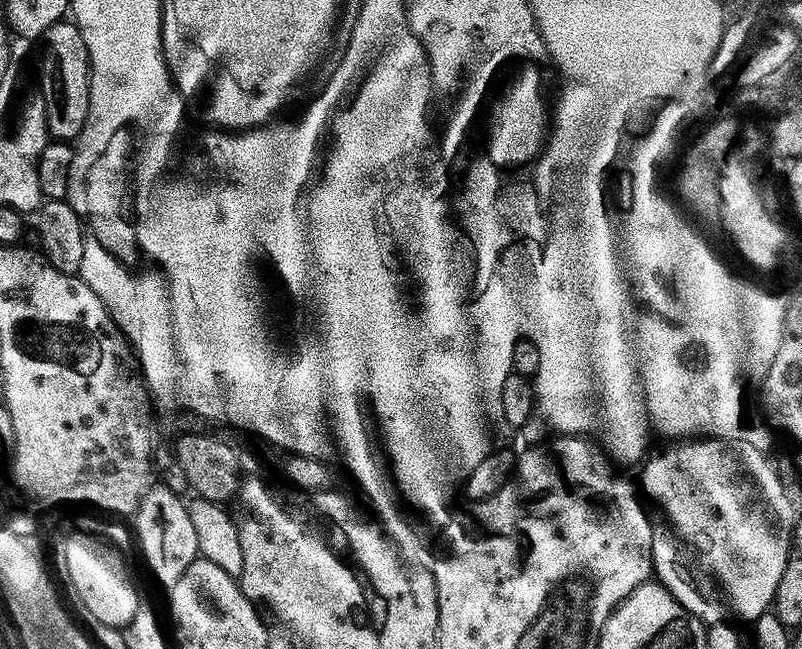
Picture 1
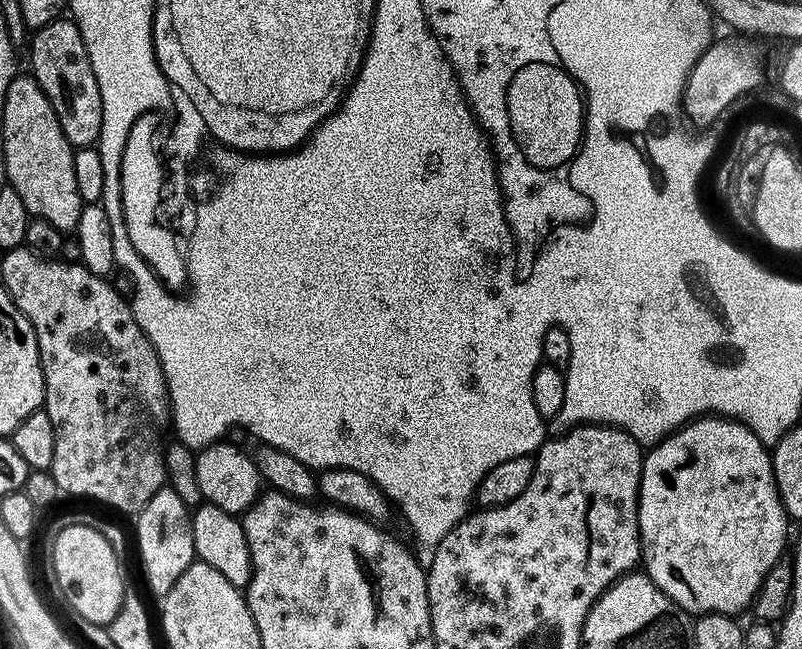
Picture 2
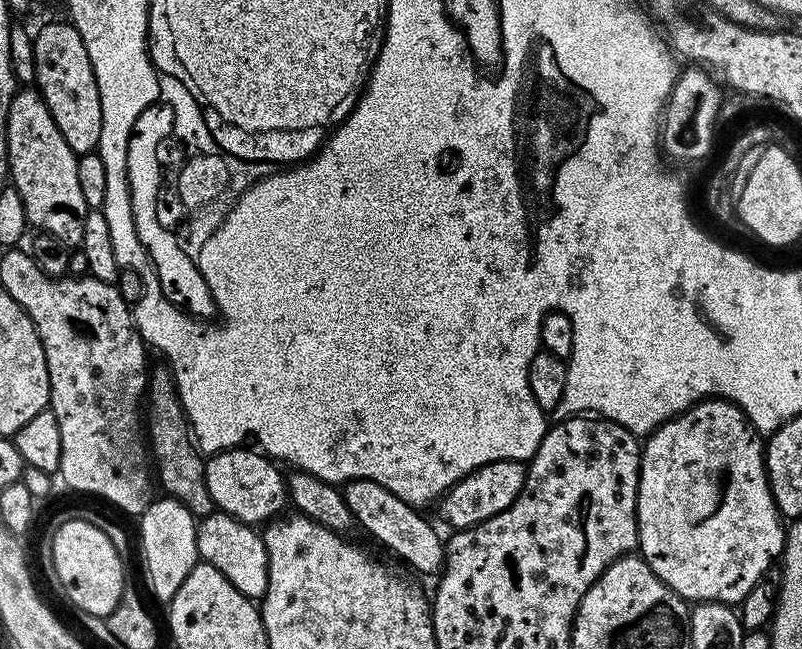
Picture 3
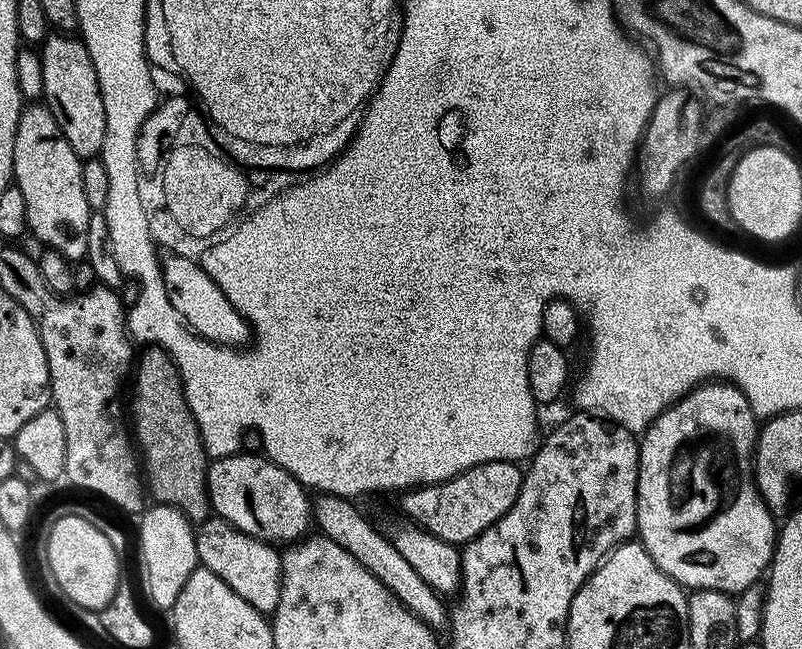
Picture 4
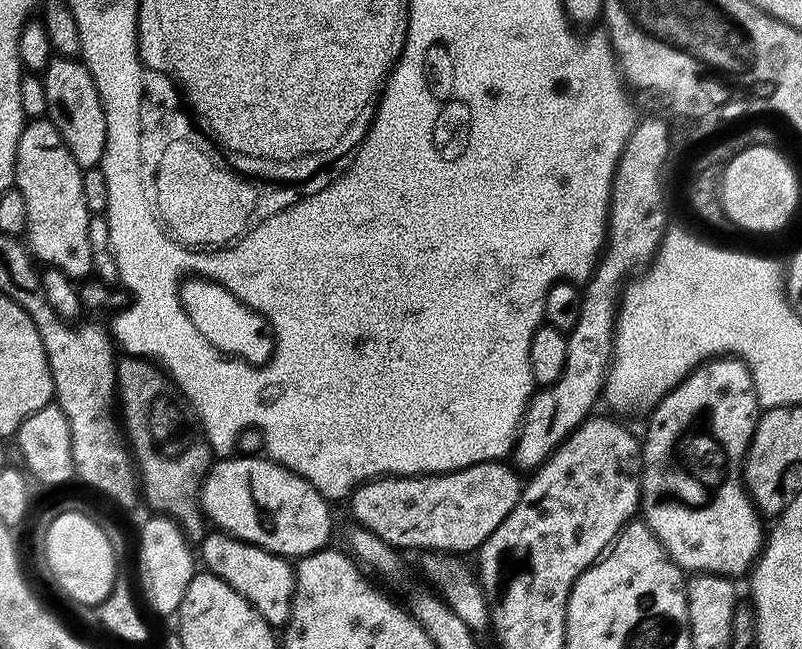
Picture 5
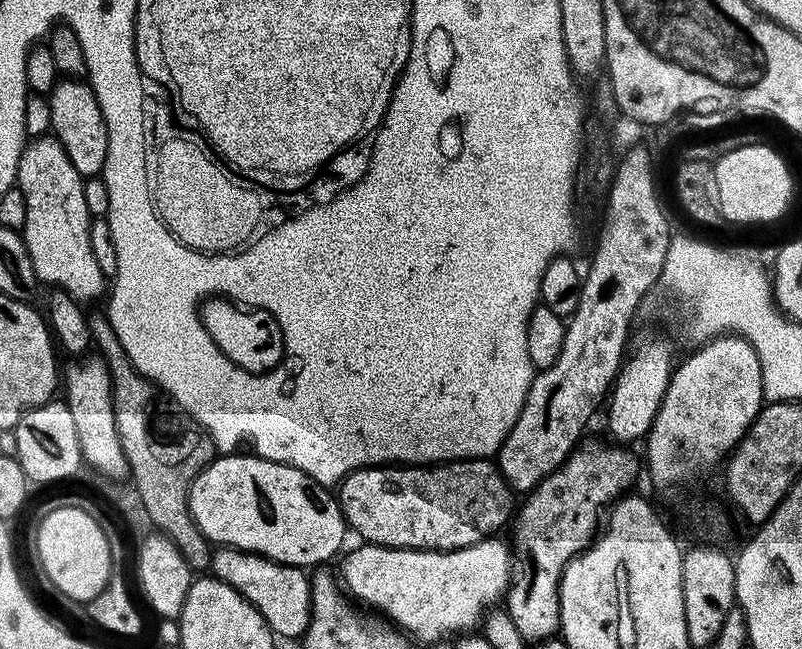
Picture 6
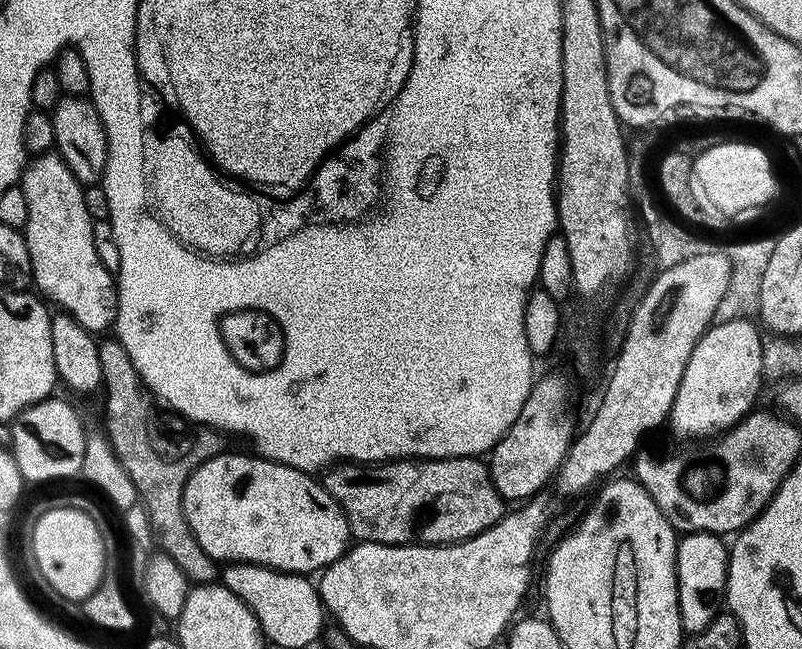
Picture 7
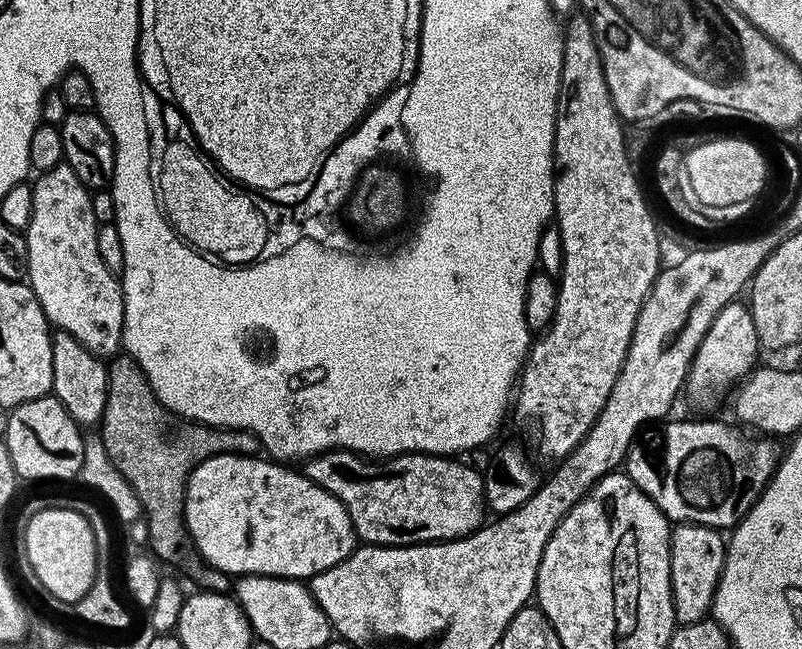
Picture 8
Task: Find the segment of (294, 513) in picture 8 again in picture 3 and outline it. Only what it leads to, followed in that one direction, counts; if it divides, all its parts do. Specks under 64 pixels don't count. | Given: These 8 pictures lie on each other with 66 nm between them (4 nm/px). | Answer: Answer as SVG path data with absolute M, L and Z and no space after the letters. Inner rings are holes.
M237 446L209 455L204 462L204 477L213 505L219 511L230 514L243 524L260 526L279 517L290 499L285 473L280 473L267 455L256 452L251 452L248 446Z

